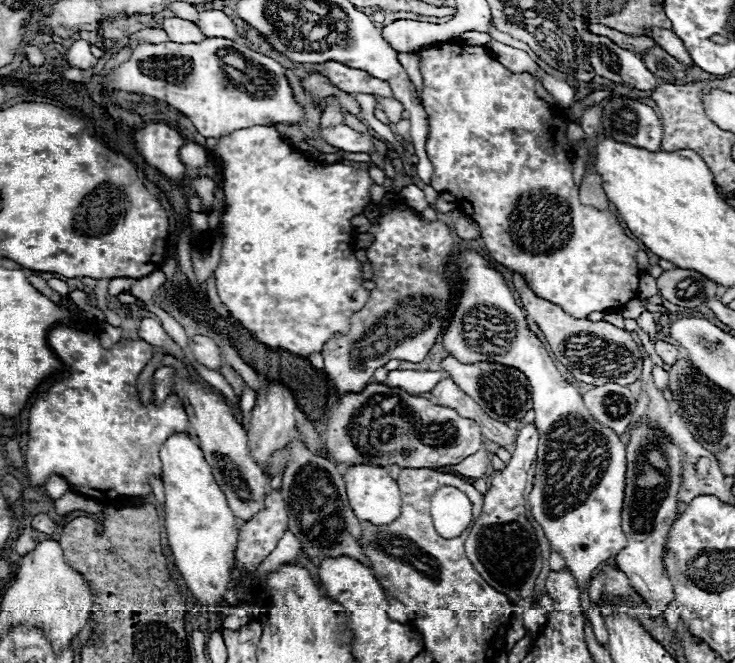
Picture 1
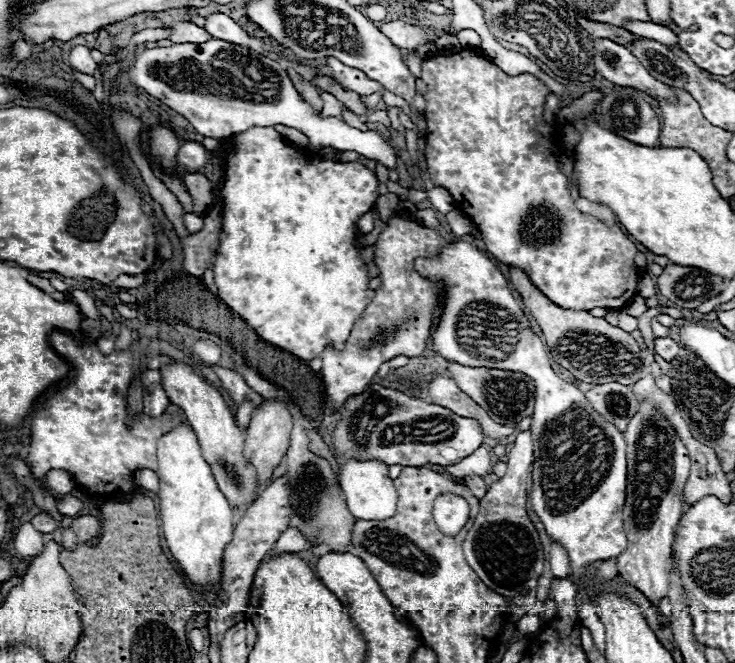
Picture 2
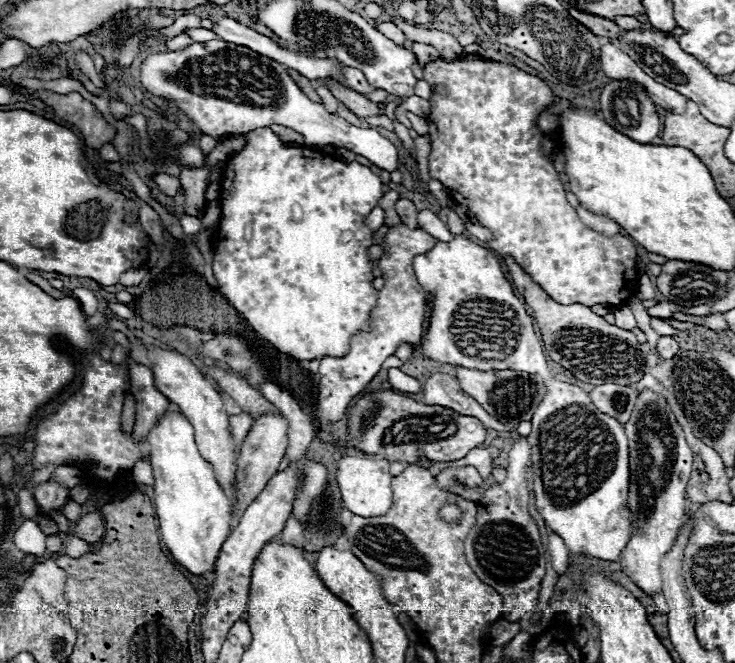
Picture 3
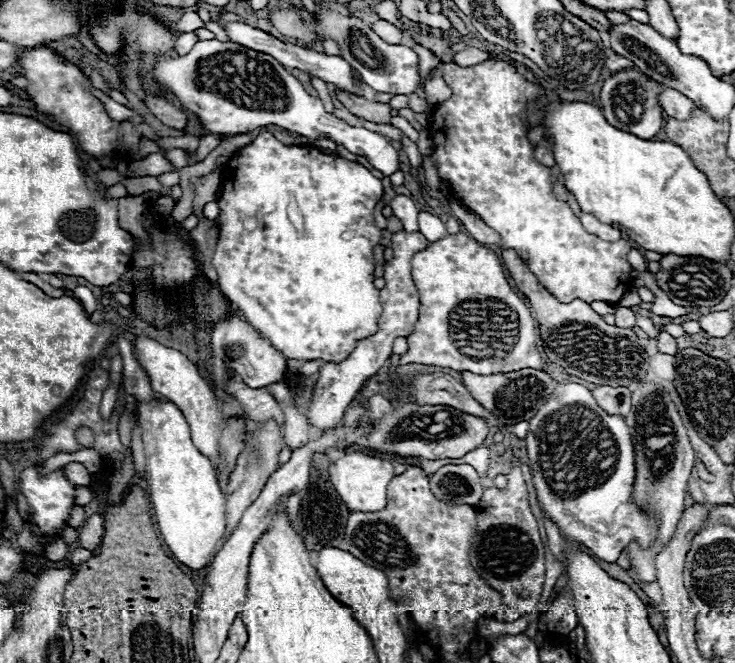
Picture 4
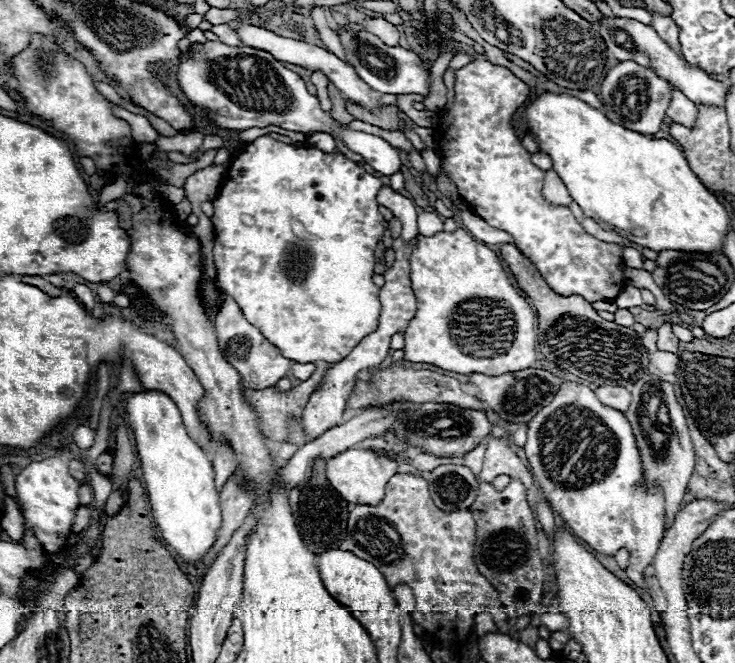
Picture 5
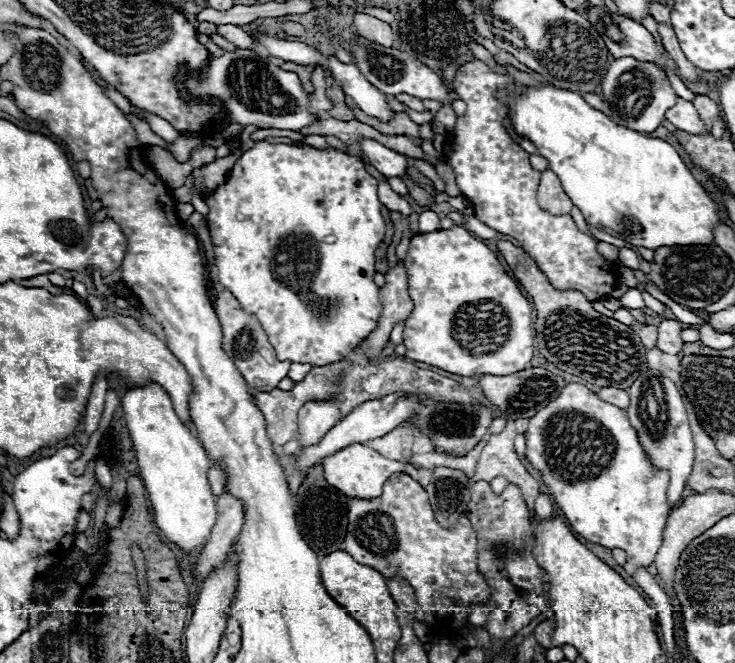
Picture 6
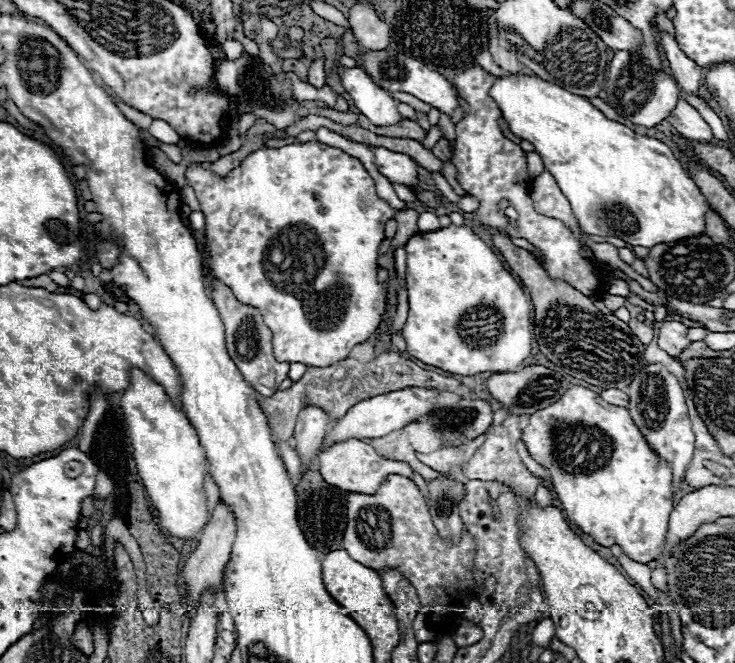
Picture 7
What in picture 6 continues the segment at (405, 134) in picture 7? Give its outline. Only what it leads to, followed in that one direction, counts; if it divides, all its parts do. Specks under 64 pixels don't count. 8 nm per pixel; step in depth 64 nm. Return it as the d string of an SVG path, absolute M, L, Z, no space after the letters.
M352 108L352 112L354 112L356 120L360 120L360 122L364 122L364 124L370 124L370 126L374 126L376 130L380 130L380 132L384 132L384 134L418 136L418 124L414 124L414 122L408 118L408 114L404 114L404 112L392 114L392 118L390 118L388 122L382 122L382 120L378 120L378 118L372 118L372 116L364 114L360 108Z

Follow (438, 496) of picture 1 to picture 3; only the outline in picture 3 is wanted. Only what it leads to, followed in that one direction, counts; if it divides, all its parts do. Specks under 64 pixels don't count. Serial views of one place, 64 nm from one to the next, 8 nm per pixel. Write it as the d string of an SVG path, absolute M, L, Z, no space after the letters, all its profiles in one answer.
M444 504L440 508L440 518L448 524L456 524L462 518L462 510L460 510L458 504Z

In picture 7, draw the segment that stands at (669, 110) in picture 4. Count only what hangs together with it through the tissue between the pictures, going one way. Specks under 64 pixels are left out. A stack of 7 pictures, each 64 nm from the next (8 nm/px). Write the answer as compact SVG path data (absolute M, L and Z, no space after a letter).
M678 100L678 106L668 114L668 122L684 136L684 138L696 138L696 140L712 140L712 130L704 122L704 118L698 114L694 106L690 106L686 100Z

